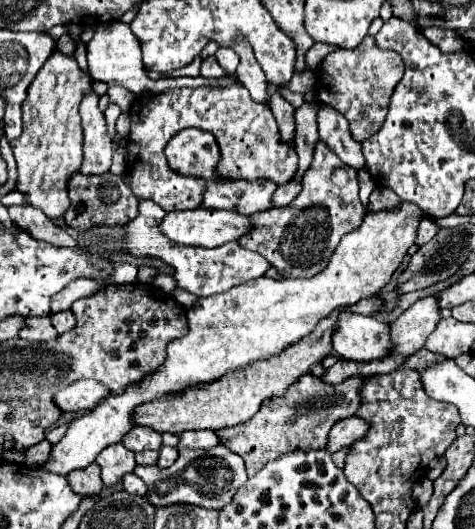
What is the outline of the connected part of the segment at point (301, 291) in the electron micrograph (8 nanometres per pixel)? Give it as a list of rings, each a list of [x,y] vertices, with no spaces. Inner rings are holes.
[[[400,202],[394,210],[368,212],[362,226],[342,238],[326,270],[316,276],[306,280],[274,280],[262,276],[234,286],[228,292],[200,298],[186,312],[190,326],[188,334],[170,342],[162,366],[142,382],[128,386],[124,394],[110,394],[110,398],[104,398],[94,410],[76,418],[64,438],[52,446],[44,470],[66,476],[76,468],[88,466],[106,446],[120,442],[122,436],[134,428],[132,414],[138,406],[158,398],[186,394],[186,390],[194,386],[206,386],[228,372],[244,370],[256,360],[266,360],[310,334],[332,310],[352,306],[358,300],[380,292],[392,278],[394,270],[402,264],[408,248],[414,244],[418,222],[422,218],[422,210],[412,202]],[[110,422],[116,426],[110,426]]]

